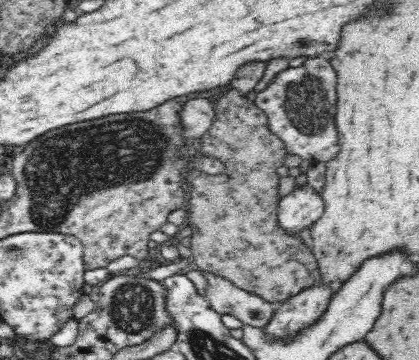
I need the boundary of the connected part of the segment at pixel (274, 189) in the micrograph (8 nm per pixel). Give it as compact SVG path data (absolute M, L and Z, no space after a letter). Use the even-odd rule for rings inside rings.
M234 88L226 91L216 103L215 118L209 131L199 139L199 153L215 157L225 165L222 173L215 176L190 170L185 179L190 184L188 202L185 213L188 218L185 223L194 227L195 236L191 237L193 267L218 275L241 287L250 293L263 297L266 301L277 305L290 295L296 295L304 287L310 287L321 279L317 259L311 248L304 245L299 235L286 235L286 230L278 227L277 209L280 197L278 196L278 179L276 169L282 166L285 159L285 149L278 137L268 128L266 114L258 109L255 103L248 101L246 96ZM230 239L234 245L238 243L240 249L226 249L230 247ZM248 239L246 251L242 249L242 241Z

